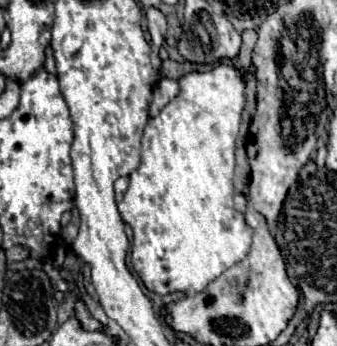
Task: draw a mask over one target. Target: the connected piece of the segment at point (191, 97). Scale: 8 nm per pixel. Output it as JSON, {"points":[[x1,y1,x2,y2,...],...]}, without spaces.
{"points":[[225,61,211,71,191,71,179,79,179,93,157,117,149,119,143,133,141,167,129,175,129,189,119,203,123,221,133,229,131,263,143,285,159,295,173,291,203,291,225,269,239,263,251,245,251,227,233,207,235,139,245,109,245,75,255,75,255,65,237,69]]}

